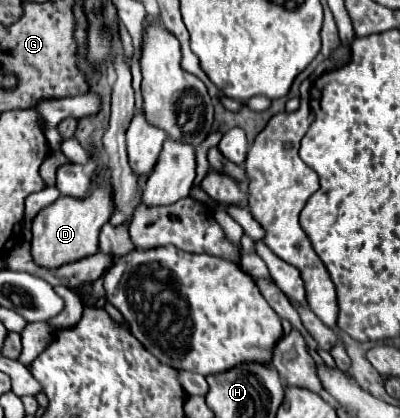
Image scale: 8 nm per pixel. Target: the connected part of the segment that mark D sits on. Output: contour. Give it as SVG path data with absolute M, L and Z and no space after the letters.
M107 166L103 168L105 182L91 184L91 190L85 198L61 196L47 208L43 208L33 220L33 240L31 240L31 256L39 266L57 268L65 262L75 262L85 256L93 256L99 250L99 234L105 222L109 222L113 214L113 190L107 182Z

